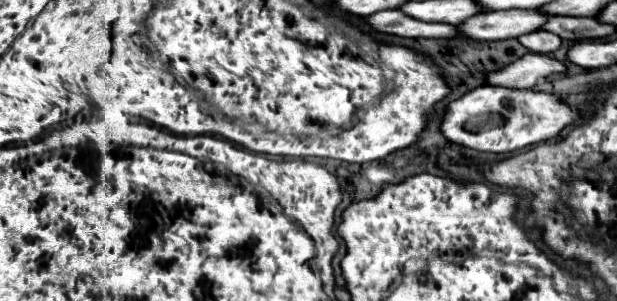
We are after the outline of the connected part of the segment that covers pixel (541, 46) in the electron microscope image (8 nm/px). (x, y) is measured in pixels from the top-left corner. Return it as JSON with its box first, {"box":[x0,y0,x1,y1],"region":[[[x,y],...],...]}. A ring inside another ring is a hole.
{"box":[518,30,560,54],"region":[[[544,30],[524,34],[518,38],[518,42],[534,54],[550,54],[550,52],[558,50],[558,46],[560,46],[560,38],[556,34],[544,32]]]}

